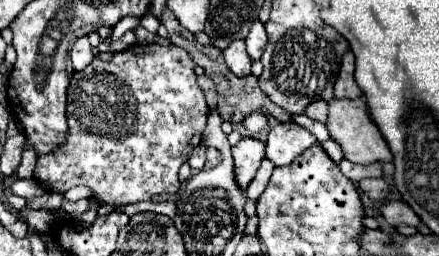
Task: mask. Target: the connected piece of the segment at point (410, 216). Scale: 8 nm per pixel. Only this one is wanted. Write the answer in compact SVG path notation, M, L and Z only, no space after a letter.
M387 202L381 206L381 214L391 226L399 226L399 224L419 226L421 222L421 218L411 210L407 202Z

